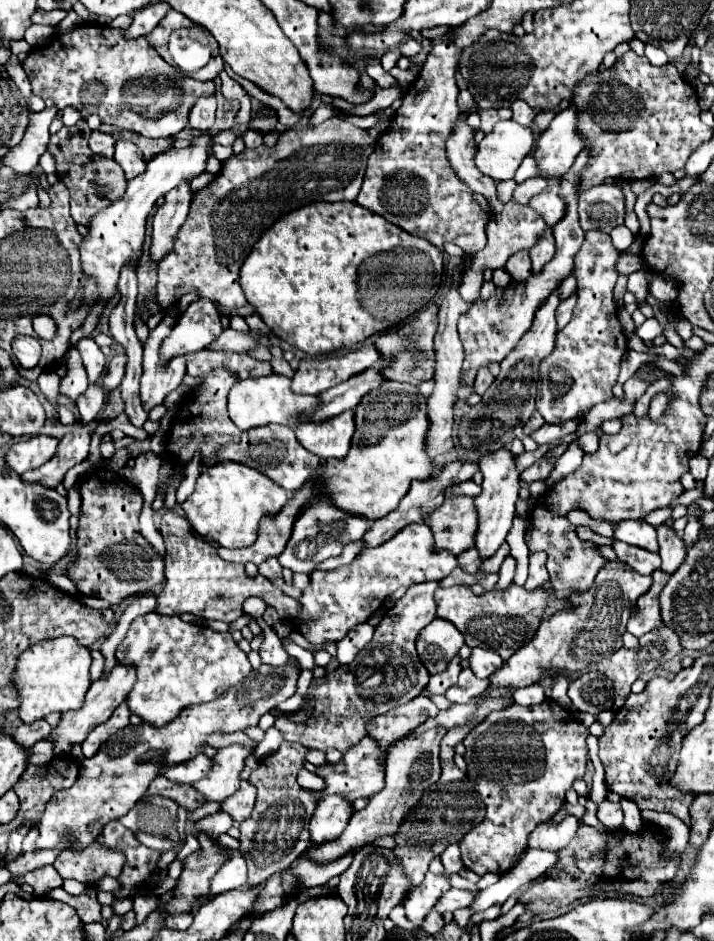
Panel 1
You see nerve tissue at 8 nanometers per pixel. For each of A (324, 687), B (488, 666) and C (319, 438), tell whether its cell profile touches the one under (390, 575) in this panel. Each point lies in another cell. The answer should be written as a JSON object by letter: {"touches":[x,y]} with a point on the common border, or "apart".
{"A":{"touches":[423,582]},"B":"apart","C":"apart"}

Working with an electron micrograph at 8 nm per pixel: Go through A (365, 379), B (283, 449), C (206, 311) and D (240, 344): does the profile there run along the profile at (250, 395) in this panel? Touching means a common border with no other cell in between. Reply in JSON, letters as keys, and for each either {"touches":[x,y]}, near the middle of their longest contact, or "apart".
{"A":{"touches":[317,407]},"B":{"touches":[256,426]},"C":"apart","D":"apart"}

